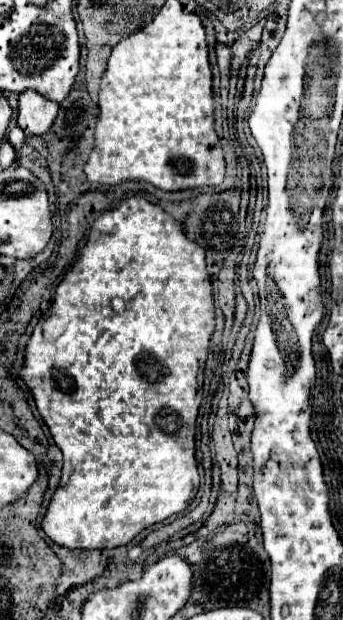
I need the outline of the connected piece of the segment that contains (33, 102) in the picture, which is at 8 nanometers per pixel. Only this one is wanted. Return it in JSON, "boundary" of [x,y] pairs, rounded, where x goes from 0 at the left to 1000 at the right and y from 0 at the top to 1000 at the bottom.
{"boundary":[[[79,145],[55,152],[55,190],[50,203],[73,210],[73,216],[131,216],[160,187],[166,187],[172,168],[137,161],[131,155],[114,155],[114,148]]]}

